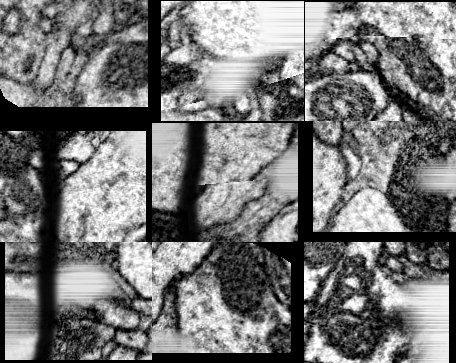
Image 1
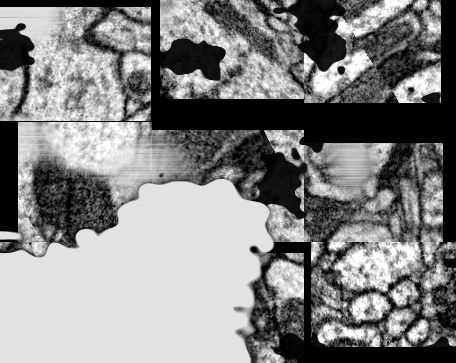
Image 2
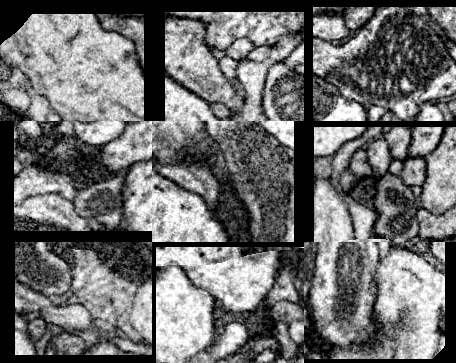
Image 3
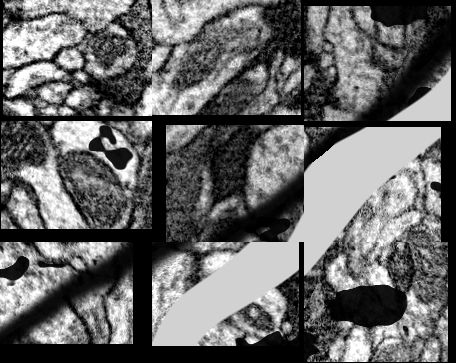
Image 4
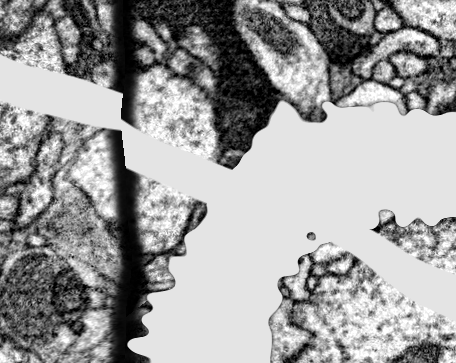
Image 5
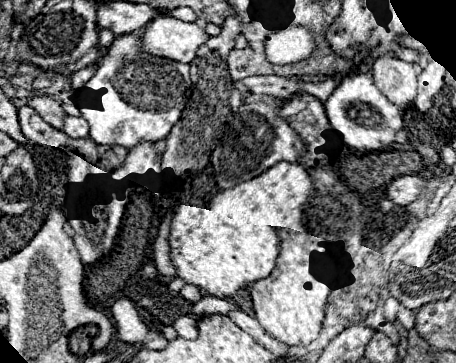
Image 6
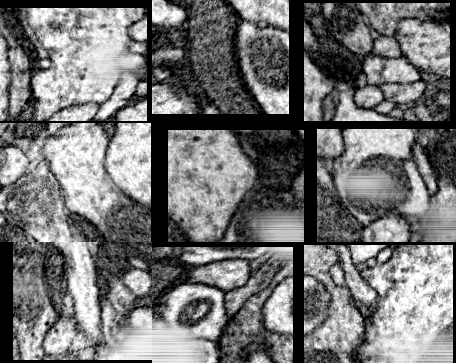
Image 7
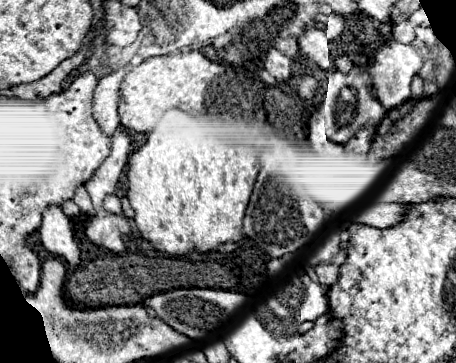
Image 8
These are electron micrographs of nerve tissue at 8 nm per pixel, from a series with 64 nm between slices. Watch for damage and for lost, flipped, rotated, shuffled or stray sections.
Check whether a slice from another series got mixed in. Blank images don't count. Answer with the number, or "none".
none

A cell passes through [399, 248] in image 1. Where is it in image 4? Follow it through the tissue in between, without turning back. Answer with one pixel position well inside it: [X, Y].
[23, 209]

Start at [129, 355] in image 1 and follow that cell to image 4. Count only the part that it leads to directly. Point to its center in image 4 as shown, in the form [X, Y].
[71, 60]

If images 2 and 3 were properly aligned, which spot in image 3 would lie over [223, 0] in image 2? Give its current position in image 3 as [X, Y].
[286, 17]

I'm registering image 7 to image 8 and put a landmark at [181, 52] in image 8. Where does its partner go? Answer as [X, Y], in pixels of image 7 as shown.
[65, 197]

